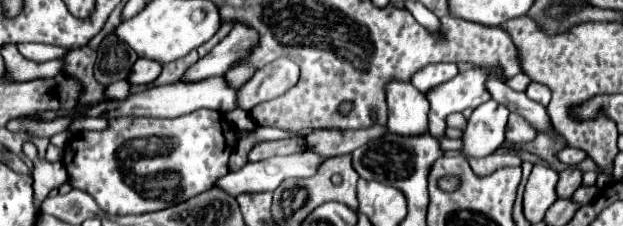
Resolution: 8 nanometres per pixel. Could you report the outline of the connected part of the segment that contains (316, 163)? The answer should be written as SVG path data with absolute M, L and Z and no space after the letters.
M304 149L300 153L284 157L270 157L258 163L246 163L242 169L230 171L216 185L234 197L248 191L274 191L282 181L290 177L296 179L312 177L324 161L326 157L310 149Z

